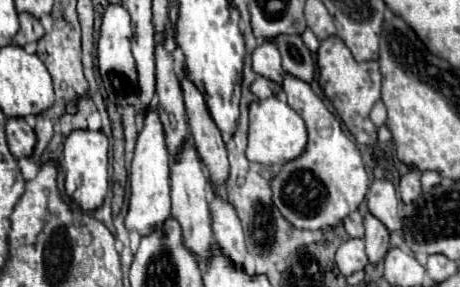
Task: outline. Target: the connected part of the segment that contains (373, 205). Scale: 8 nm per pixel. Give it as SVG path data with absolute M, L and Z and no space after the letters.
M373 180L369 192L367 192L367 208L369 214L373 214L377 220L383 222L383 226L389 230L389 244L401 246L403 244L403 222L397 214L399 198L395 192L395 186L389 180Z

